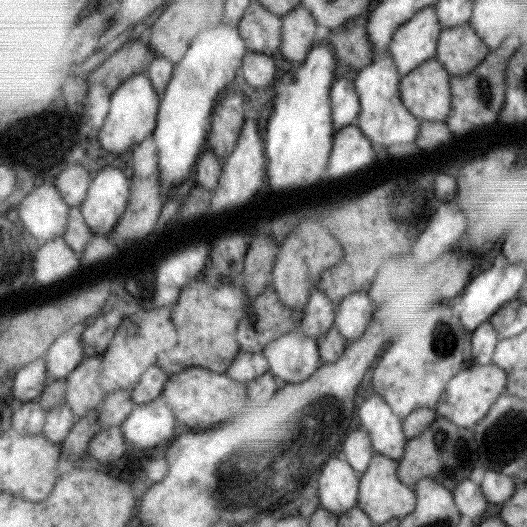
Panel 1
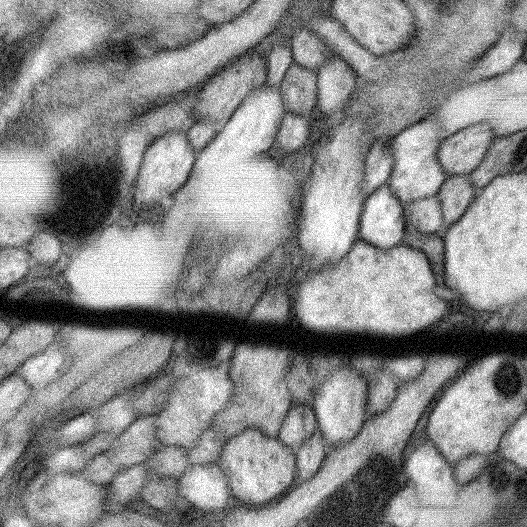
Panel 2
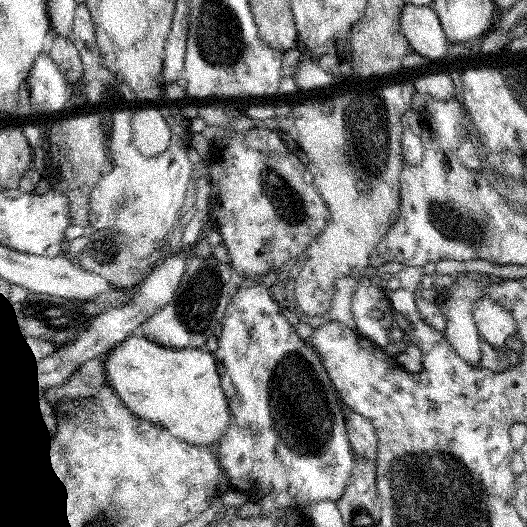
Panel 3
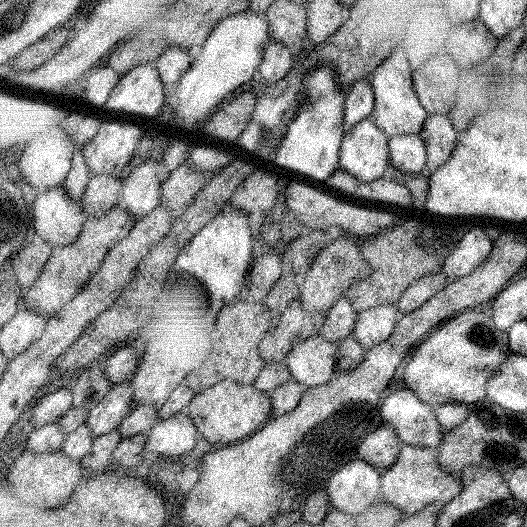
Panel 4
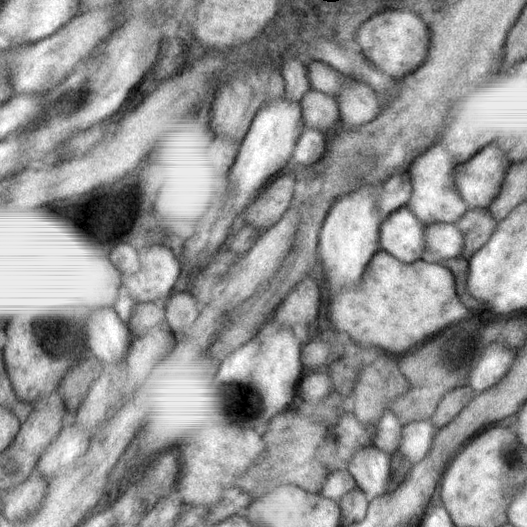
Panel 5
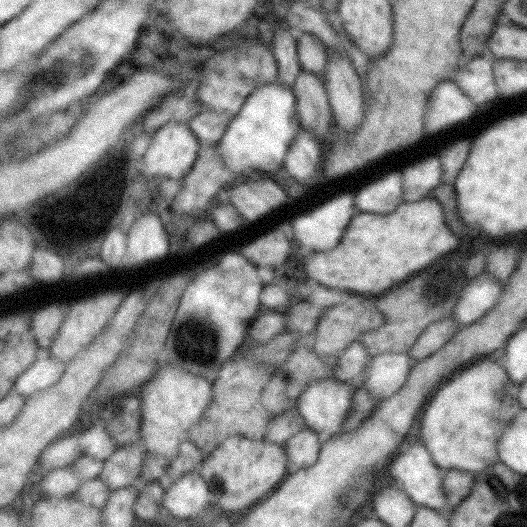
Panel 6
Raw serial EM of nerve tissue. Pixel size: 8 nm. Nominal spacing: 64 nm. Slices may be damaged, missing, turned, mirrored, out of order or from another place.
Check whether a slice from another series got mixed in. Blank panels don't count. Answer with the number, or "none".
3

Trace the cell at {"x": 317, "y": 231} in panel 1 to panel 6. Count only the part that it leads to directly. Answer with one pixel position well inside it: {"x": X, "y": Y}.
{"x": 345, "y": 324}

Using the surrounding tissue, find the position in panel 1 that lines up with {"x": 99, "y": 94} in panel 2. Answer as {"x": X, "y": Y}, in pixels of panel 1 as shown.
{"x": 76, "y": 52}

